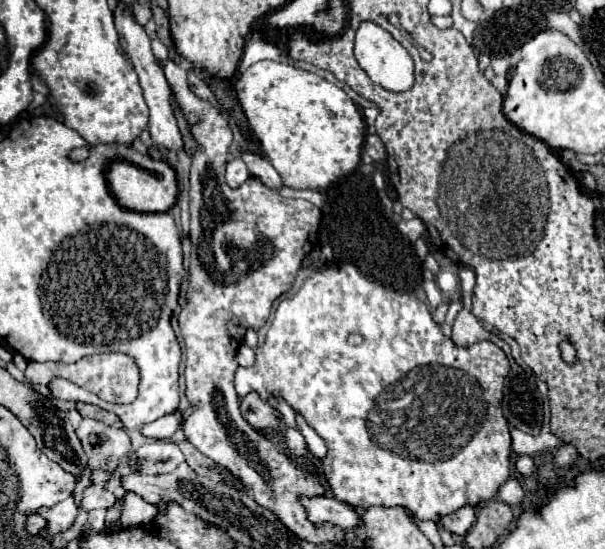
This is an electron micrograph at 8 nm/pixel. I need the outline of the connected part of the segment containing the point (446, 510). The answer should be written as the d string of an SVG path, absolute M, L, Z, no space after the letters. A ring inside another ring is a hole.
M341 264L341 266L327 266L323 270L317 270L313 276L309 276L301 290L293 294L291 298L285 298L279 302L275 310L275 318L265 344L255 350L257 352L257 362L251 368L239 368L235 374L235 388L239 398L243 398L249 392L257 392L261 398L267 402L271 400L273 394L279 394L295 412L301 412L307 424L325 440L329 452L325 460L321 462L321 470L331 486L331 492L337 500L347 502L355 508L369 508L369 506L407 506L419 520L439 520L463 506L477 506L487 500L493 500L495 494L499 492L499 486L507 482L511 474L511 436L509 436L509 426L507 420L501 412L501 398L503 398L503 382L505 376L509 374L509 362L503 354L501 348L497 348L491 342L477 342L469 348L457 348L451 338L447 338L441 328L433 322L431 312L427 310L427 304L413 298L411 294L401 294L395 290L389 290L377 282L371 282L365 278L353 264ZM277 326L293 326L293 338L287 340L285 332L281 332ZM349 334L361 334L363 342L359 346L347 344ZM339 356L349 356L355 358L357 366L353 370L347 370L341 362Z

